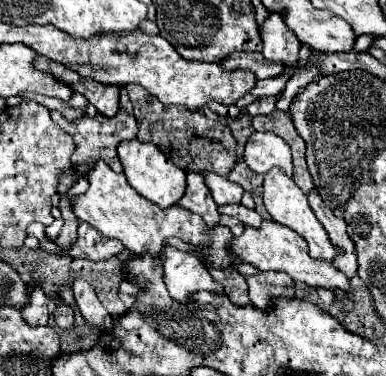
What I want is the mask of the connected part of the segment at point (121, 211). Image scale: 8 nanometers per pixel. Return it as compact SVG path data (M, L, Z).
M103 160L95 164L93 170L89 170L87 174L89 178L89 190L81 196L75 198L73 202L73 212L79 220L91 224L93 228L97 228L103 236L107 238L115 238L121 240L123 246L135 254L135 256L143 256L145 252L153 258L157 258L163 248L167 238L179 238L185 244L193 246L195 254L199 254L199 258L203 260L203 264L207 268L217 268L217 270L225 270L225 268L237 268L237 264L241 262L233 252L231 252L231 240L233 234L227 226L207 226L197 214L181 208L181 206L173 206L173 208L159 208L157 204L145 200L141 194L135 192L135 188L131 188L131 184L127 182L127 178L123 174L113 172Z

